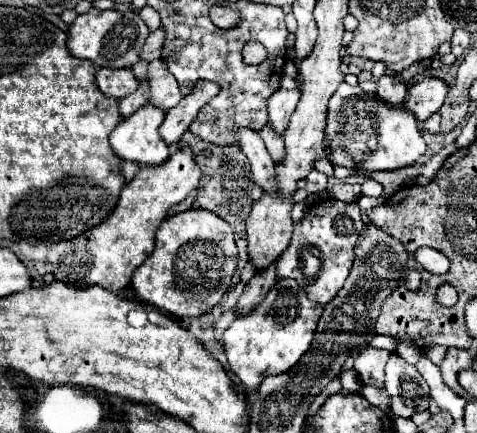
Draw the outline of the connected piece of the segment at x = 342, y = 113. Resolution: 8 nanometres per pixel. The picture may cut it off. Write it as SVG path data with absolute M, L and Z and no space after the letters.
M345 82L329 102L325 144L331 148L335 164L365 170L399 170L415 166L427 150L417 120L409 110L391 108L377 100L377 96L367 96L359 86L349 86Z

